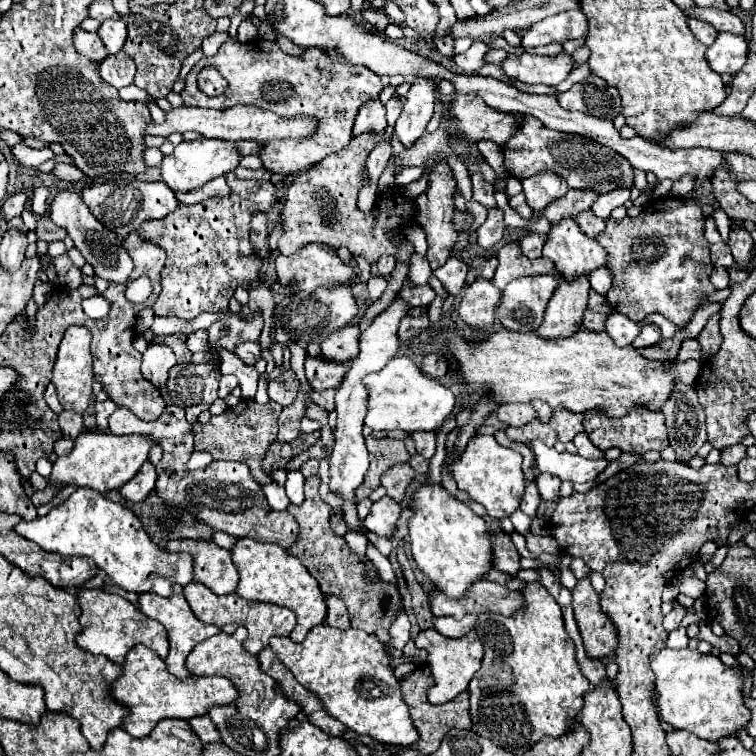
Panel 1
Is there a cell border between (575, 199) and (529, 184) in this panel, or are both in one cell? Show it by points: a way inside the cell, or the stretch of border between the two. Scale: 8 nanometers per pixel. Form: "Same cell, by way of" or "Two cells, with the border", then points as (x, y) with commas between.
Two cells, with the border (542, 213), (542, 210), (545, 210), (552, 202), (558, 201), (560, 198), (563, 198), (563, 195), (566, 195), (569, 189)

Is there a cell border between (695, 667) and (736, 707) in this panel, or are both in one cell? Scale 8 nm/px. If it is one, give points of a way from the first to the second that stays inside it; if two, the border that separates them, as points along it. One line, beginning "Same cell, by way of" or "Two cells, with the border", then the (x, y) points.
Same cell, by way of (733, 707)

